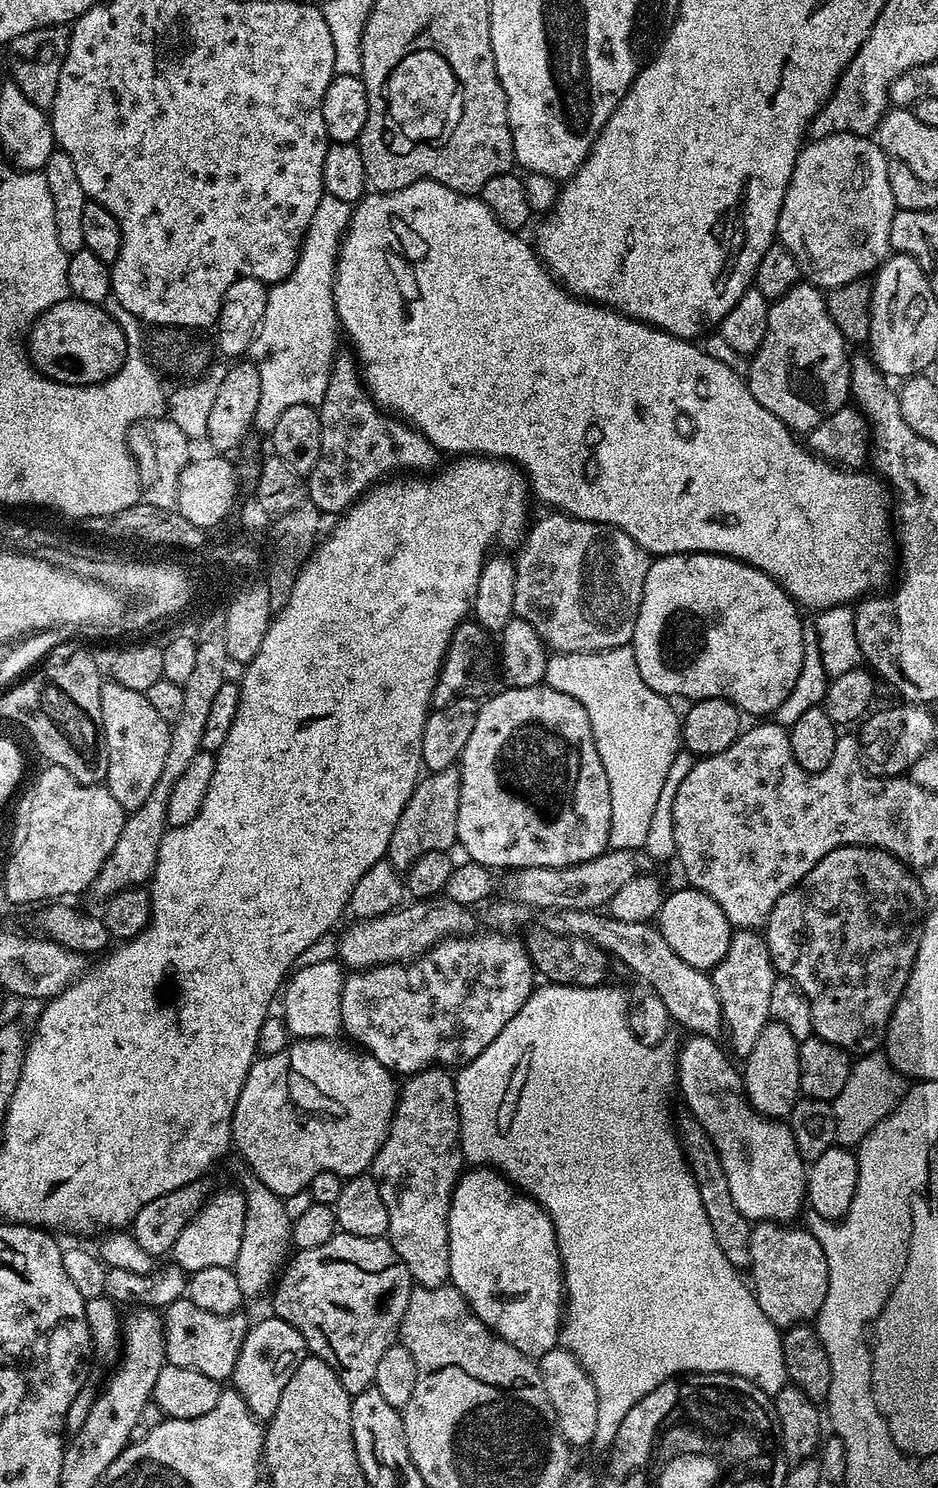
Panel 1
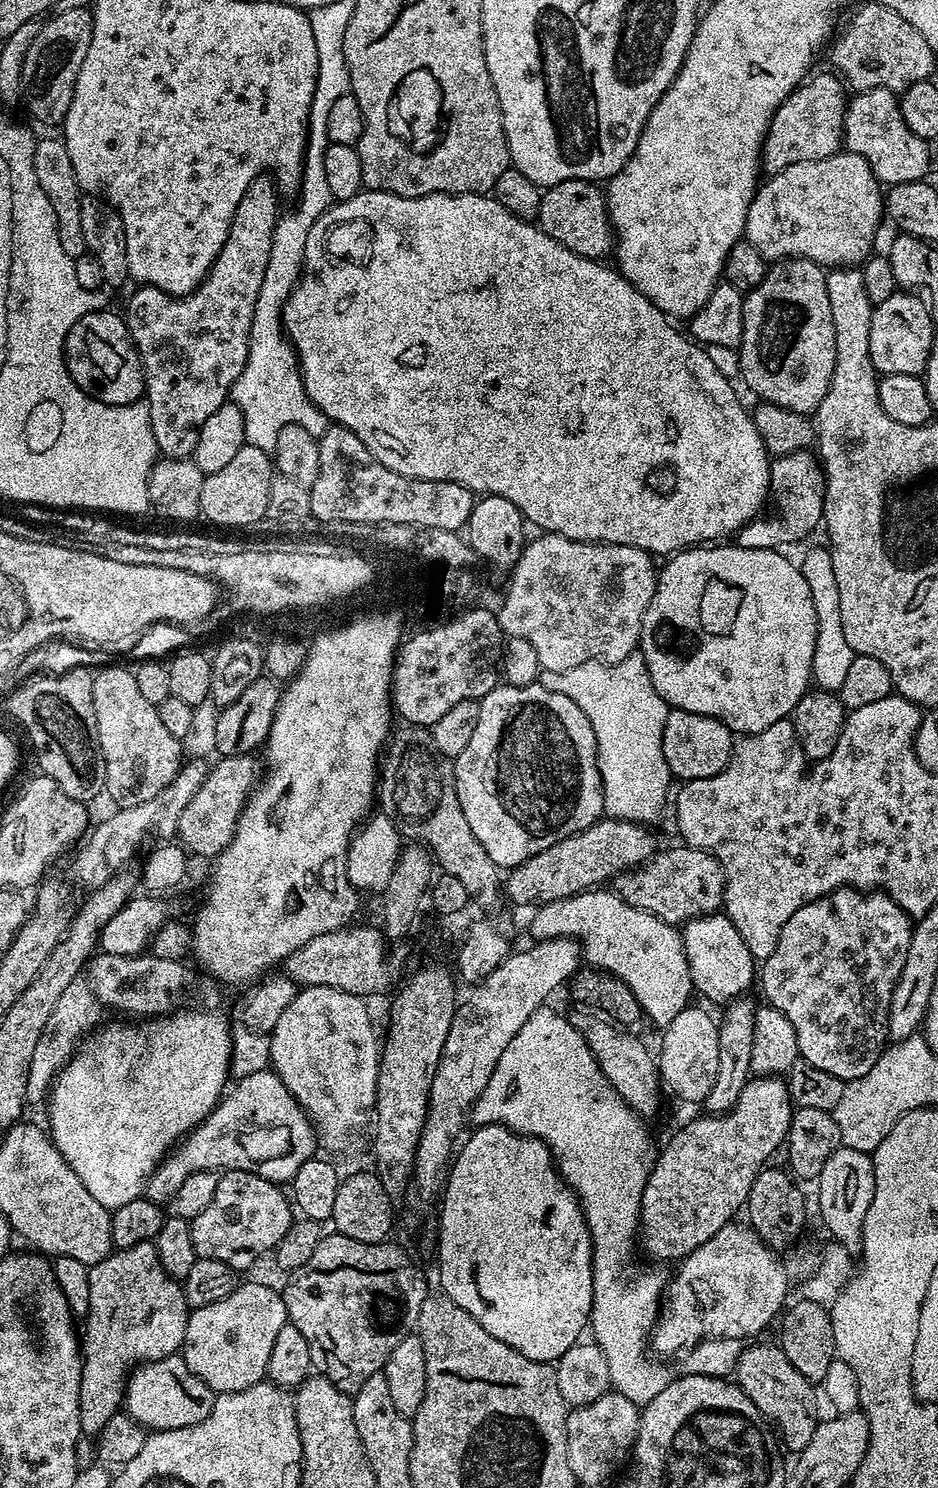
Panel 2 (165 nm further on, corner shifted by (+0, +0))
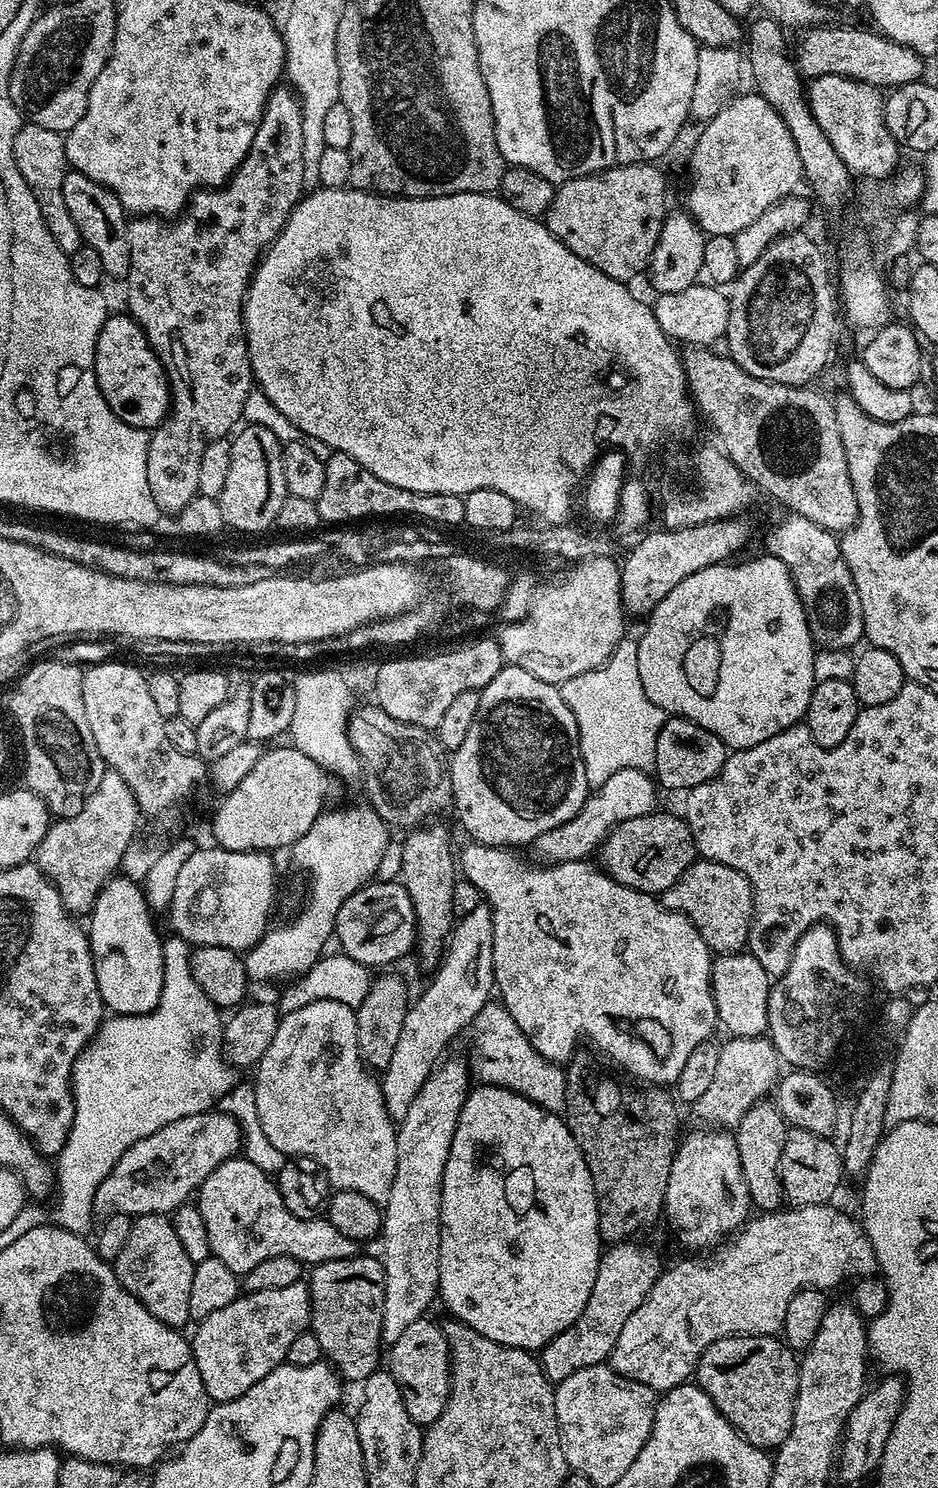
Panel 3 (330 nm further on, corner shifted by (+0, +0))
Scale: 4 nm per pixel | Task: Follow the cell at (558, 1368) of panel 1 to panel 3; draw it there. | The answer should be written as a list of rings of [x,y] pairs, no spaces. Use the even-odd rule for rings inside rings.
[[[832,1202],[801,1204],[760,1214],[757,1220],[756,1217],[749,1219],[739,1232],[725,1239],[715,1250],[701,1255],[704,1256],[701,1260],[680,1260],[673,1268],[665,1267],[646,1302],[642,1302],[642,1306],[630,1314],[628,1324],[622,1326],[622,1334],[618,1334],[618,1342],[614,1342],[610,1367],[634,1382],[642,1382],[642,1386],[650,1386],[657,1394],[669,1392],[693,1379],[700,1355],[714,1342],[727,1336],[776,1336],[783,1329],[790,1298],[794,1298],[800,1288],[832,1290],[855,1268],[860,1268],[861,1277],[875,1277],[878,1272],[876,1255],[863,1227],[834,1205]]]

